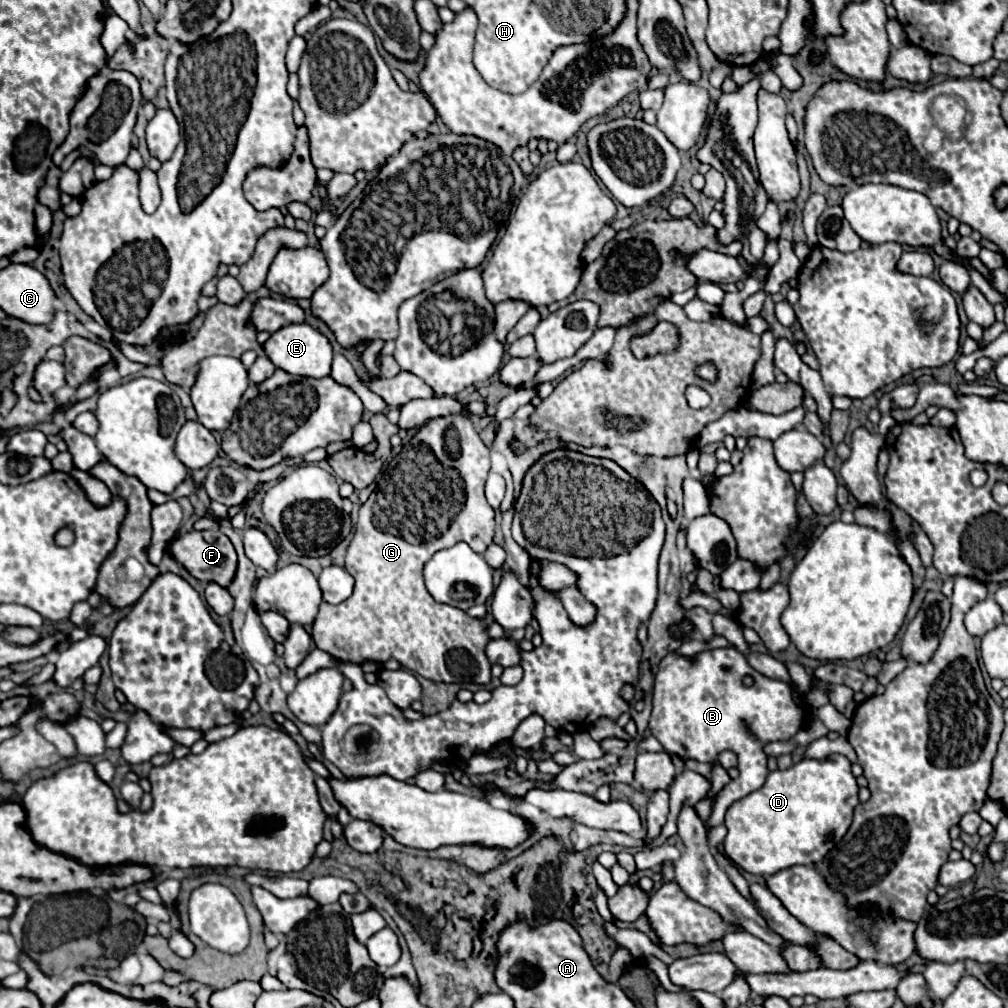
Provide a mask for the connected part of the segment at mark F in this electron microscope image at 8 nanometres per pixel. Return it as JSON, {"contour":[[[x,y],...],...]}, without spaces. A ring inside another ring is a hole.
{"contour":[[[190,531],[168,543],[168,551],[188,569],[188,573],[200,581],[214,581],[222,587],[228,587],[236,575],[236,549],[232,541],[222,531]]]}

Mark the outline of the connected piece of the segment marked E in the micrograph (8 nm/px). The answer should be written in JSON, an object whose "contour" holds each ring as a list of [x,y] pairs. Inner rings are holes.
{"contour":[[[308,323],[286,325],[280,331],[272,333],[270,339],[264,343],[264,351],[266,351],[266,355],[270,357],[270,361],[276,367],[280,367],[280,369],[284,369],[284,371],[288,371],[292,375],[314,377],[314,379],[320,379],[320,377],[330,375],[332,357],[334,357],[334,351],[332,351],[330,341],[318,329],[314,329]]]}

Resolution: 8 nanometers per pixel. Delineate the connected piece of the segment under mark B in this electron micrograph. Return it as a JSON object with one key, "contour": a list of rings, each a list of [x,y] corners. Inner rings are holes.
{"contour":[[[734,647],[708,649],[698,653],[696,659],[676,657],[674,653],[666,655],[658,665],[652,707],[648,729],[666,751],[700,763],[716,761],[718,753],[726,749],[738,757],[740,777],[732,779],[712,797],[712,813],[706,821],[708,829],[724,823],[724,815],[734,801],[764,785],[769,770],[762,745],[770,741],[790,741],[806,727],[810,709],[808,703],[794,701],[792,683],[760,675]],[[744,675],[754,677],[752,687],[742,685]]]}

